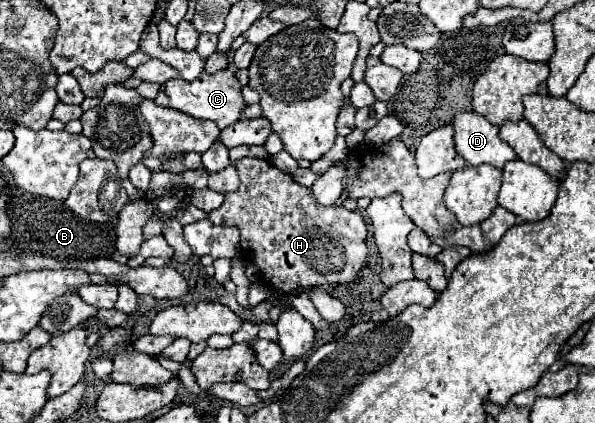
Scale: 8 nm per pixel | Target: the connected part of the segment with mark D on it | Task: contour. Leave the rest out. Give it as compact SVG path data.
M460 112L454 122L456 152L472 166L490 164L502 168L508 160L516 160L516 152L498 138L498 126L490 124L476 112Z

